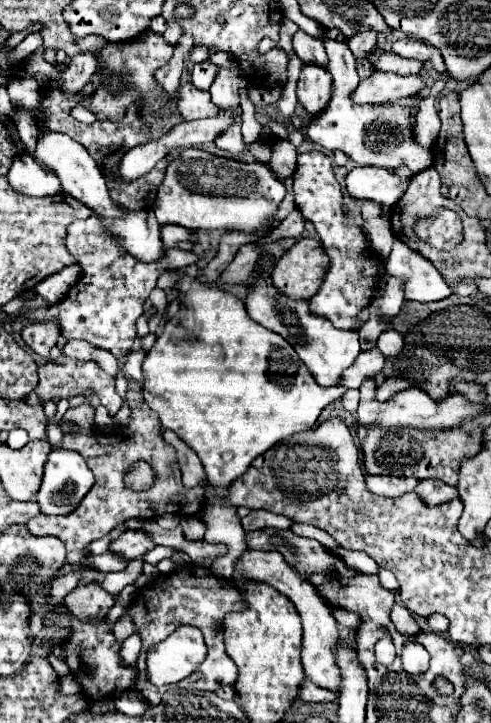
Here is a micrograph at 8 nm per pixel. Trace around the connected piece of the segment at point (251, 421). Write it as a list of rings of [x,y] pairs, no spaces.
[[[182,274],[176,282],[178,298],[186,298],[184,306],[190,314],[190,330],[180,330],[178,322],[169,320],[164,326],[162,336],[154,342],[150,352],[144,358],[144,400],[146,404],[160,416],[164,428],[176,432],[202,460],[208,482],[214,488],[216,498],[208,502],[204,512],[198,516],[206,524],[206,540],[212,544],[226,544],[228,554],[224,558],[216,558],[212,564],[212,572],[218,578],[232,578],[234,558],[240,558],[248,548],[244,528],[240,526],[240,518],[236,514],[236,506],[228,504],[228,486],[240,478],[254,458],[264,454],[282,438],[292,434],[310,430],[320,412],[334,400],[338,400],[348,388],[360,388],[362,380],[368,374],[378,374],[384,366],[384,356],[380,350],[360,352],[354,364],[344,370],[344,378],[340,378],[340,386],[322,388],[314,380],[312,372],[298,358],[296,350],[272,330],[252,322],[246,314],[242,300],[234,294],[224,292],[218,286],[204,286],[198,278]]]

